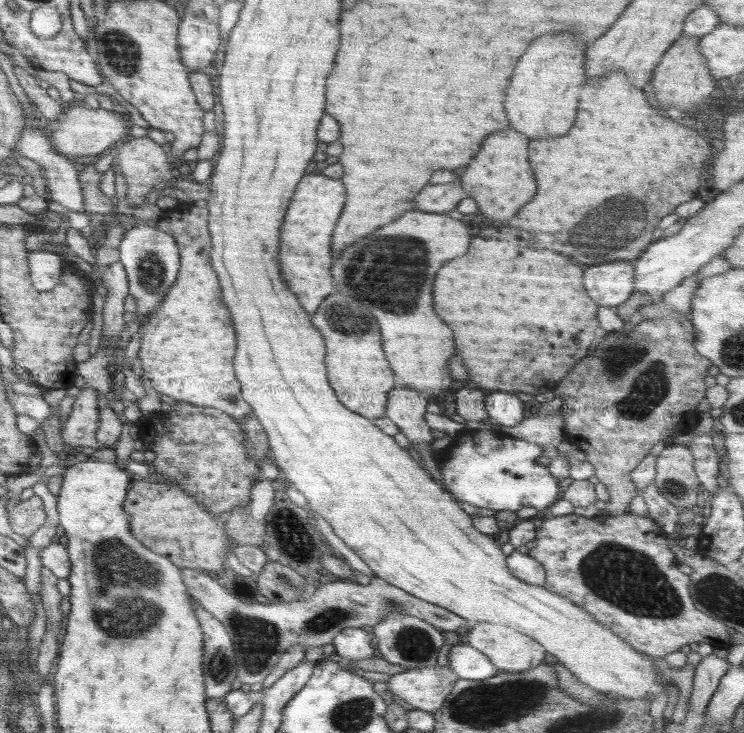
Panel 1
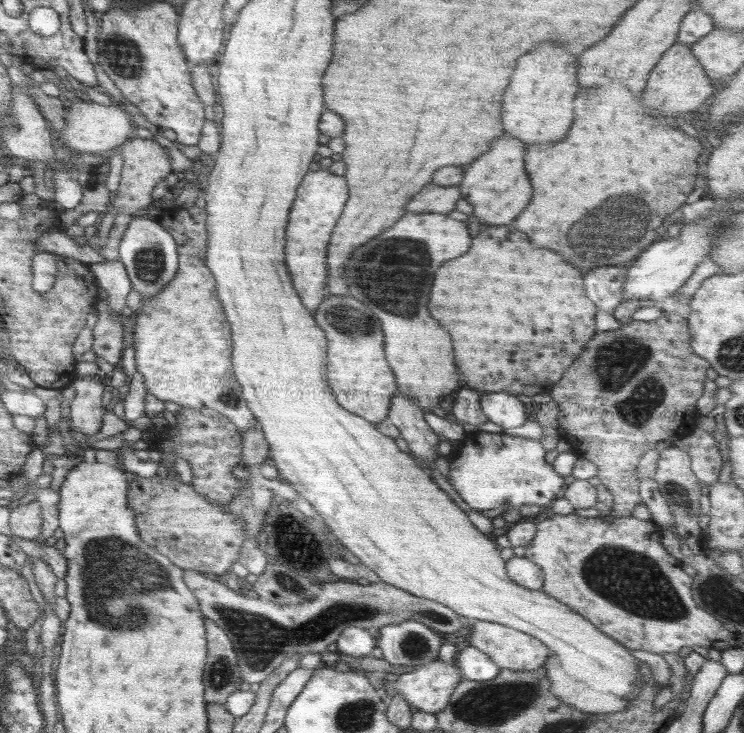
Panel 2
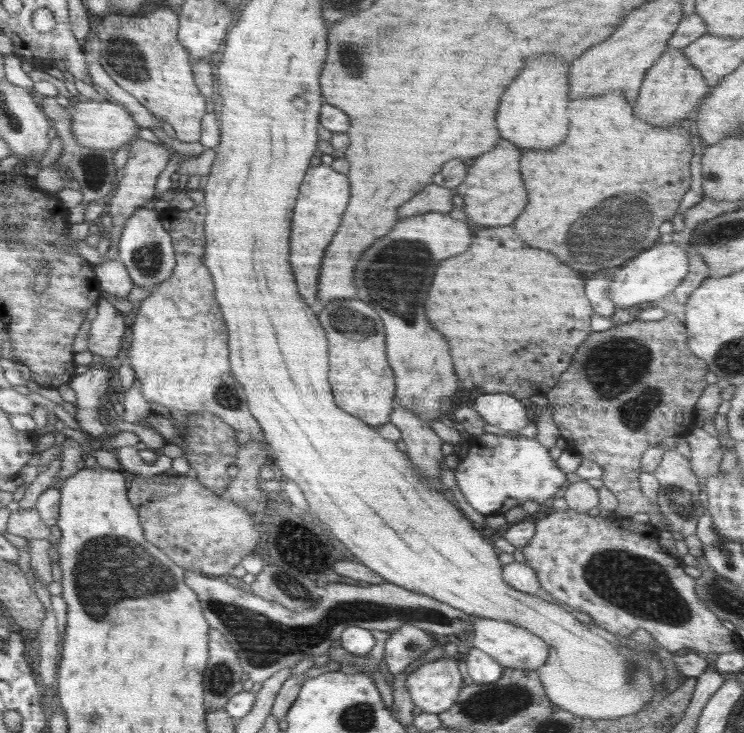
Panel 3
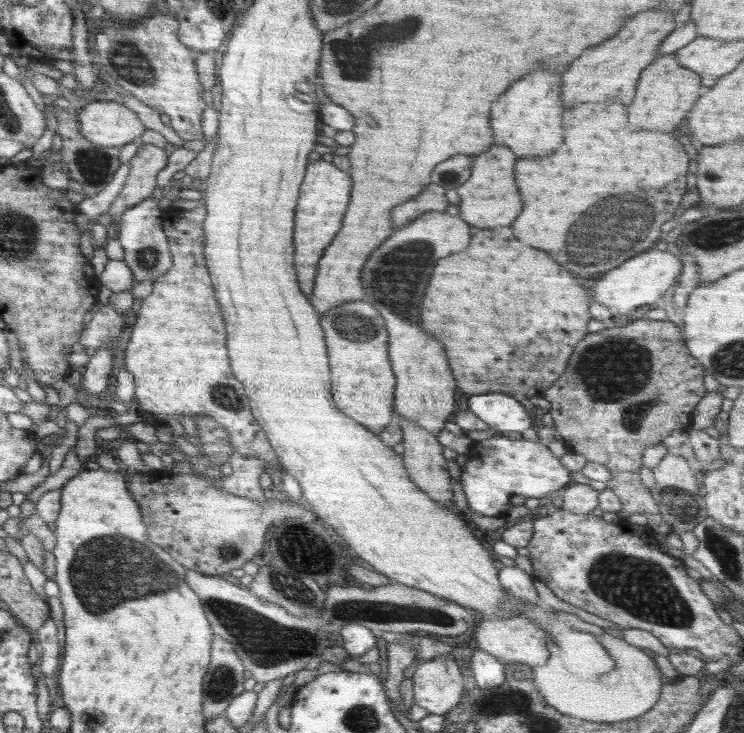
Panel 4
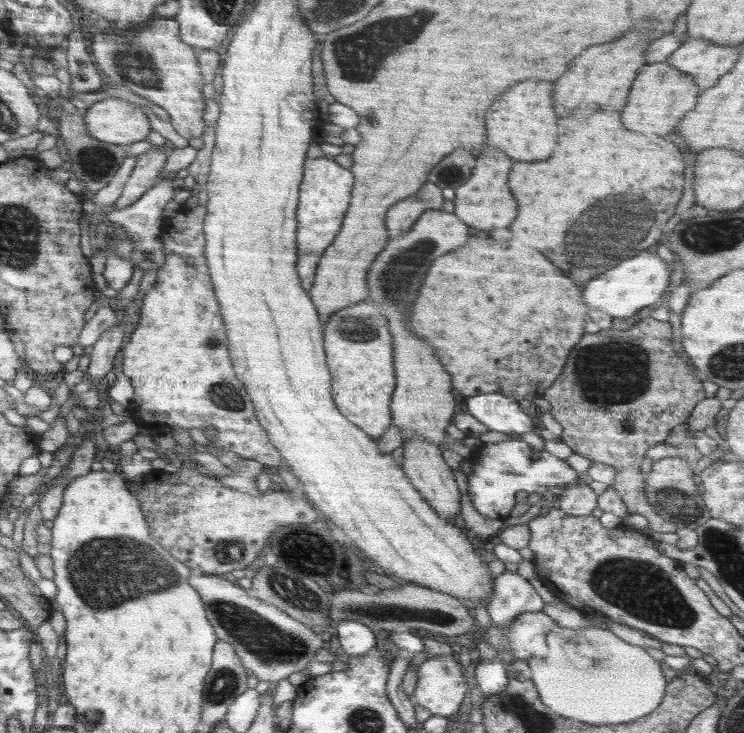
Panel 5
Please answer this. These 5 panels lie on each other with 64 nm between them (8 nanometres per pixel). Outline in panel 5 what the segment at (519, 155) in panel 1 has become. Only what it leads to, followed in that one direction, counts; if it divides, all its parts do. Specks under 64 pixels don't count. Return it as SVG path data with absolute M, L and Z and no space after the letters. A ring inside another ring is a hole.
M486 150L472 170L469 180L458 186L454 196L454 214L466 224L478 230L492 230L492 228L508 228L518 212L518 204L508 188L508 172L512 168L512 160L498 150Z

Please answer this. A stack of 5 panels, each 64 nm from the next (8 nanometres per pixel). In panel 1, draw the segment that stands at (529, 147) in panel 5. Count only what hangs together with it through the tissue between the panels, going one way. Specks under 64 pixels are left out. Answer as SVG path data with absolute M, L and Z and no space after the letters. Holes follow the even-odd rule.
M570 32L546 34L536 38L514 68L510 88L506 92L506 114L510 126L528 138L562 136L576 120L578 92L584 86L584 52L586 44Z

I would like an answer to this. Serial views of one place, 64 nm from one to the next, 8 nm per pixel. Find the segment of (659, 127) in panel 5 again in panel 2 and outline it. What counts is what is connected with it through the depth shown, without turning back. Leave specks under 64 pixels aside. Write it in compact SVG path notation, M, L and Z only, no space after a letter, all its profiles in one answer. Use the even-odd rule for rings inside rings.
M674 43L660 57L660 62L658 62L656 68L652 70L650 80L648 80L648 84L646 84L646 90L644 90L644 94L642 94L642 104L646 104L648 112L652 112L652 116L656 116L656 118L658 118L658 114L660 114L660 116L676 116L676 114L680 114L680 112L696 110L700 104L707 104L704 100L706 100L708 96L711 98L716 88L717 86L712 86L712 81L704 74L704 67L691 51L691 45Z

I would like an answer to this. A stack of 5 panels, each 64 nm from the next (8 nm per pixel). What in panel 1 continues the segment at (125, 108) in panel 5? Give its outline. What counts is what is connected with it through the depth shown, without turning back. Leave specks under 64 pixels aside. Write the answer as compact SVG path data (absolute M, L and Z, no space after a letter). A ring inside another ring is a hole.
M86 103L85 105L70 104L60 122L48 129L48 137L58 155L68 160L72 160L74 157L83 160L98 157L107 148L117 148L129 133L130 125L125 111L117 109L112 112L102 109L102 107L93 109Z

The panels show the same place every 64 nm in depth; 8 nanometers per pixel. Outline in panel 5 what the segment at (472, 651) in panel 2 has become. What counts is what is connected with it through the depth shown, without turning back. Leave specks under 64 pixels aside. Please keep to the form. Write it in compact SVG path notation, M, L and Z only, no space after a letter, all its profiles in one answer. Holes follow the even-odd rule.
M480 657L476 663L477 688L485 696L498 696L498 693L506 689L508 674L499 657L494 657L494 660L484 660L484 657Z

